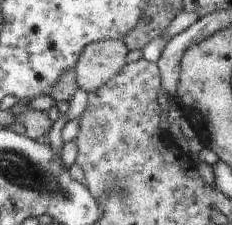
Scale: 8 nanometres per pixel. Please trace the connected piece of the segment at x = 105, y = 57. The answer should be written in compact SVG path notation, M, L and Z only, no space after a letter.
M116 39L99 40L85 46L74 67L78 88L87 93L104 86L126 66L127 54L127 46Z

